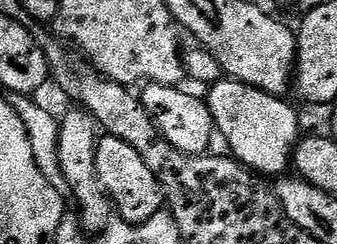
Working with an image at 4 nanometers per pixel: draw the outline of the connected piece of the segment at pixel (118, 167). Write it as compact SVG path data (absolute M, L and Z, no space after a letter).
M110 134L98 138L95 157L97 180L101 182L101 187L123 222L145 223L162 211L163 194L150 160L145 160L128 141L130 141L128 138L117 138Z

